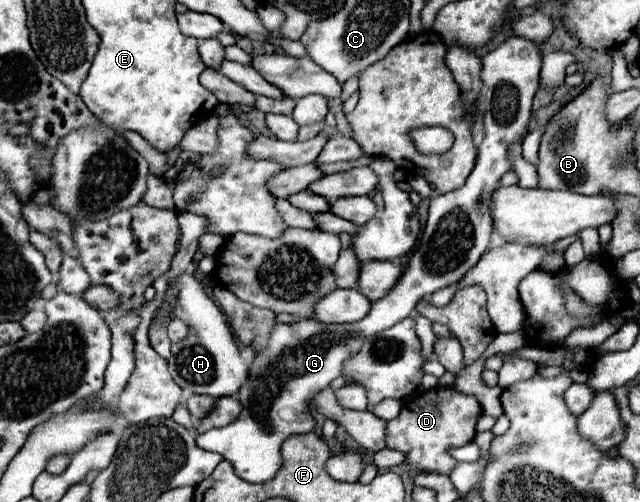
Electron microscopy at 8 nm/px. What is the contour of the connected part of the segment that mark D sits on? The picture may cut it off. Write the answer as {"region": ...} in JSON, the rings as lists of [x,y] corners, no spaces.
{"region":[[[435,388],[403,406],[401,414],[387,424],[387,446],[407,456],[407,464],[419,472],[451,474],[455,460],[447,456],[451,444],[463,446],[473,440],[475,424],[481,416],[481,404],[473,396],[465,396],[455,388]]]}

